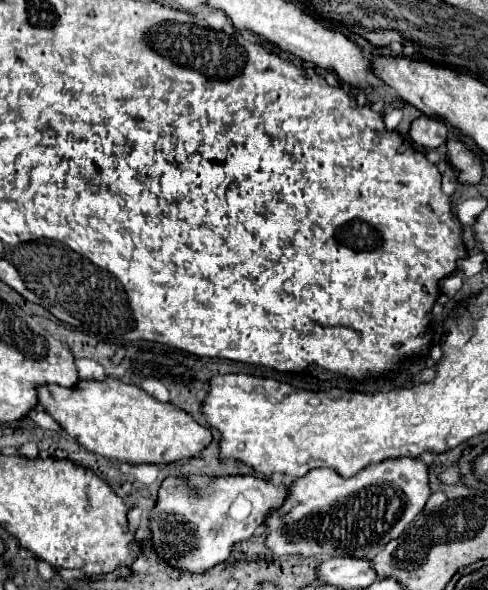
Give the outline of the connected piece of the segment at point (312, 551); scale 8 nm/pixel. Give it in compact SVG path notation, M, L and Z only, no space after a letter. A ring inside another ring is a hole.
M417 458L403 460L383 460L381 464L371 464L353 478L343 478L331 468L313 468L307 476L297 478L287 488L287 500L267 514L267 548L275 556L297 554L313 558L367 558L373 560L377 552L393 538L399 538L403 530L413 522L413 518L423 510L429 498L427 464Z

